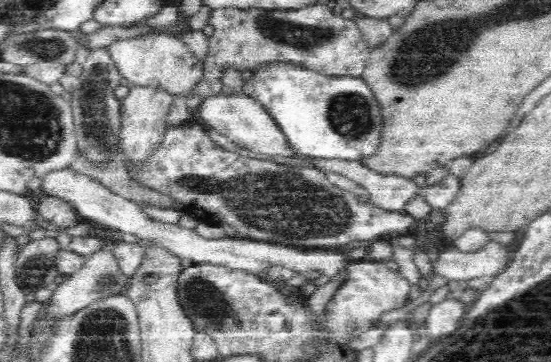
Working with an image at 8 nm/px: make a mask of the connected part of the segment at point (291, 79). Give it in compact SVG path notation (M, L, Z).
M281 61L261 63L251 72L239 93L262 105L295 155L359 161L375 149L381 129L380 108L361 78L331 77Z

